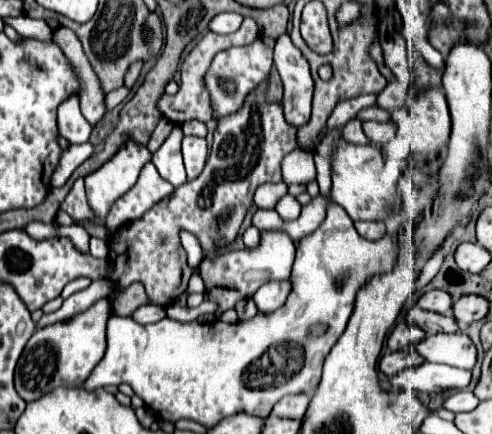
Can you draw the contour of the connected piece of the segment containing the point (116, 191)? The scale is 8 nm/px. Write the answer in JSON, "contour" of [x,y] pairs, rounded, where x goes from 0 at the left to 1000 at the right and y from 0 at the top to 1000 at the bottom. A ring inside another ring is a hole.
{"contour":[[[256,323],[248,332],[248,341],[240,341],[240,350],[228,359],[228,369],[215,369],[215,378],[207,378],[195,396],[179,401],[171,415],[175,415],[175,452],[179,452],[179,465],[183,465],[183,479],[191,484],[195,493],[195,507],[187,507],[191,516],[211,516],[215,507],[215,493],[224,484],[224,475],[254,447],[276,424],[280,415],[280,401],[285,392],[293,387],[297,373],[309,369],[309,355],[297,336],[289,332],[276,332],[268,323]]]}

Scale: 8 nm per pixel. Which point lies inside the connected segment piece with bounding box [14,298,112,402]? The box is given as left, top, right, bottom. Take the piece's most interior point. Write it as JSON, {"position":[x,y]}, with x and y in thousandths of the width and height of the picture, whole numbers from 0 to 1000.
{"position":[128,816]}

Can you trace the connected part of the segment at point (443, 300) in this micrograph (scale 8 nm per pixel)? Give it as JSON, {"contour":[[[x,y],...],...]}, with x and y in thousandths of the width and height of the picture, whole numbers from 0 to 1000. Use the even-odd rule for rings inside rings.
{"contour":[[[874,668],[854,682],[850,705],[874,719],[894,719],[907,728],[919,728],[919,682],[902,668]]]}

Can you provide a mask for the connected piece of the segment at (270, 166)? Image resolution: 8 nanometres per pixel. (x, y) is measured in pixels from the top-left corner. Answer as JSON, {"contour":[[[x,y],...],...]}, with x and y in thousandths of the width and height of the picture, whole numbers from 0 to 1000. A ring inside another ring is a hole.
{"contour":[[[541,194],[520,203],[484,258],[443,276],[431,346],[407,410],[362,429],[341,465],[337,456],[325,461],[289,502],[272,507],[268,525],[248,521],[244,539],[220,553],[220,645],[236,668],[256,668],[268,650],[289,650],[305,700],[346,705],[407,618],[382,613],[374,571],[354,571],[366,530],[390,535],[402,548],[411,594],[439,585],[480,553],[520,433],[573,415],[569,373],[585,350],[606,341],[606,295],[581,281],[573,237],[549,237],[537,226],[537,207]]]}

